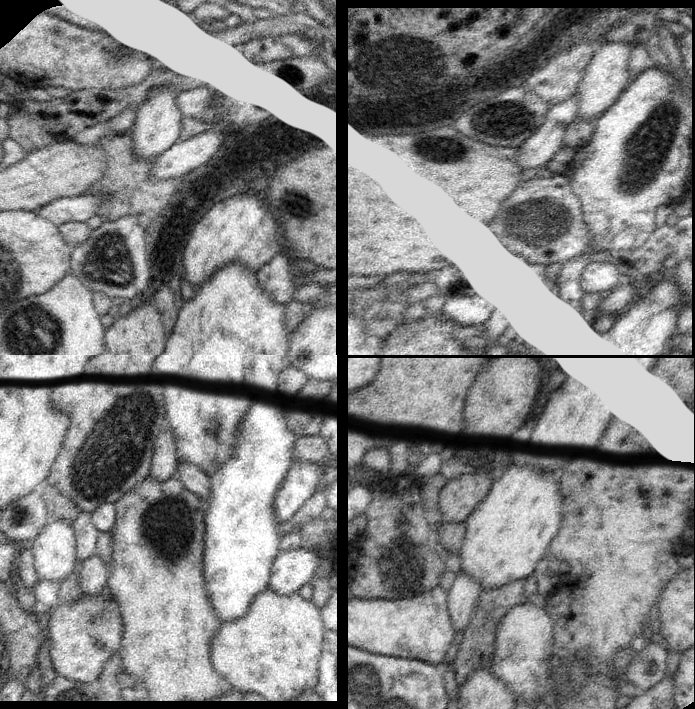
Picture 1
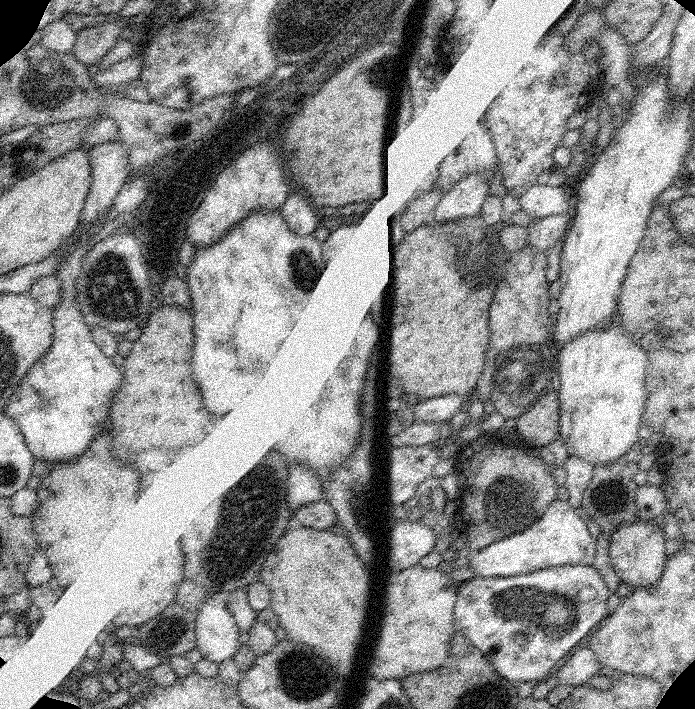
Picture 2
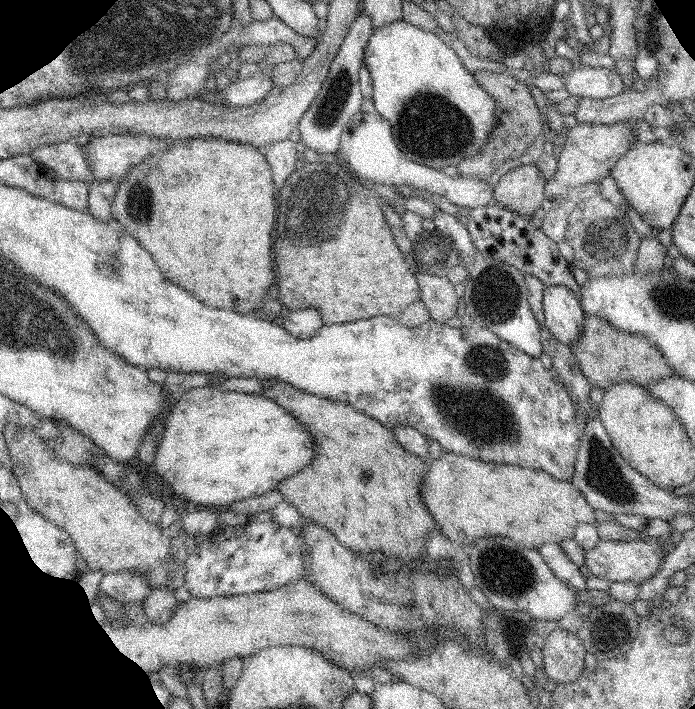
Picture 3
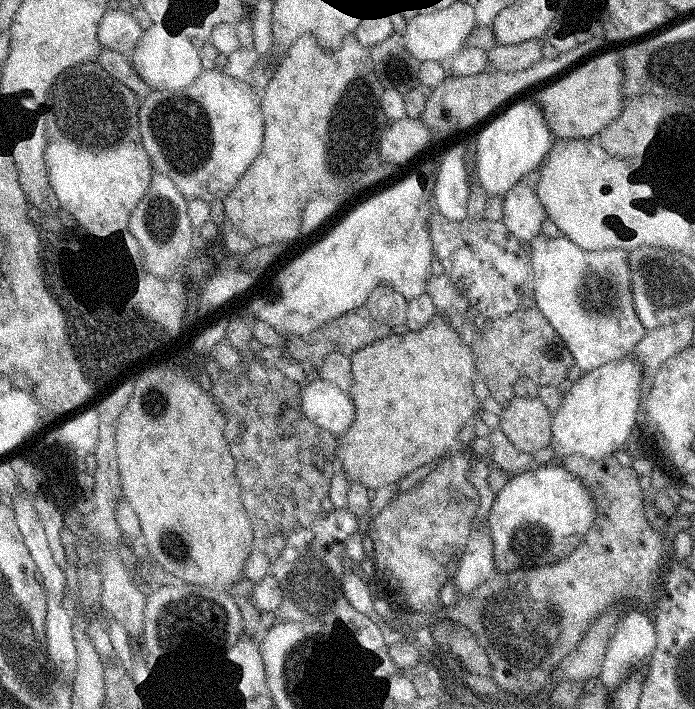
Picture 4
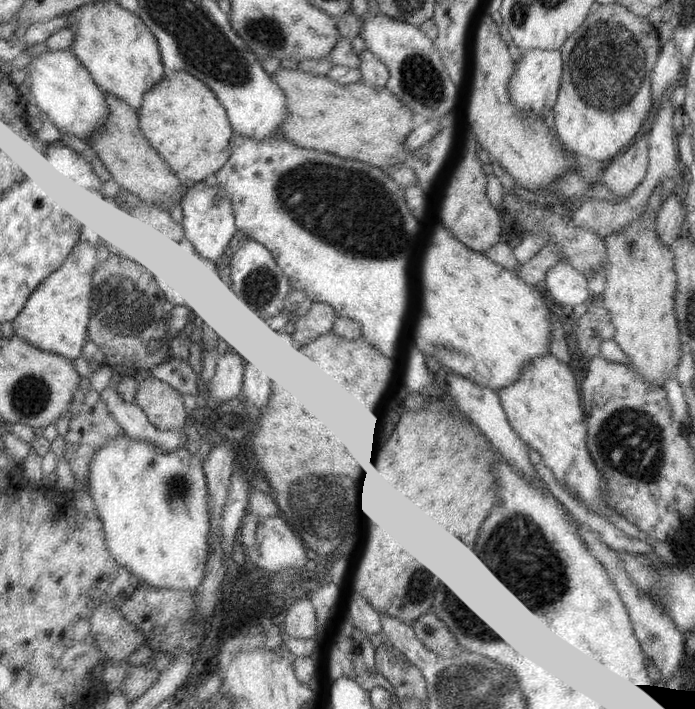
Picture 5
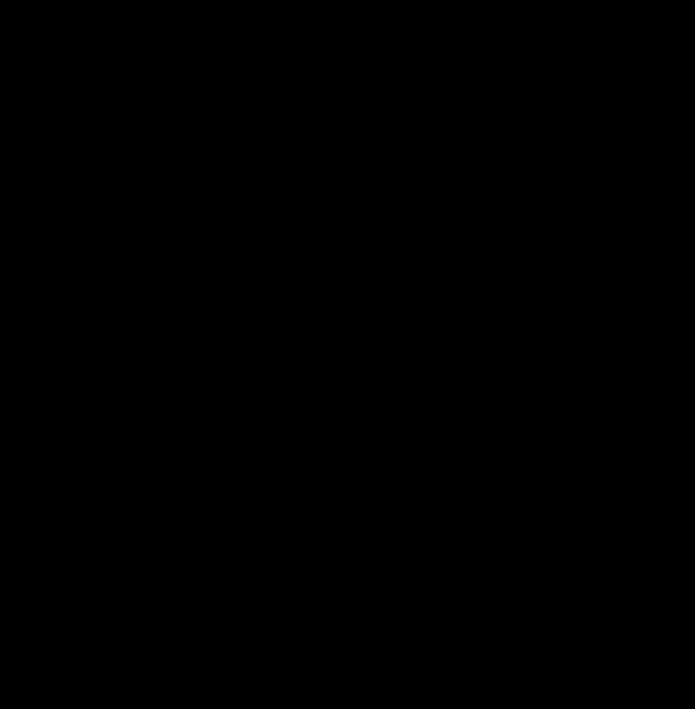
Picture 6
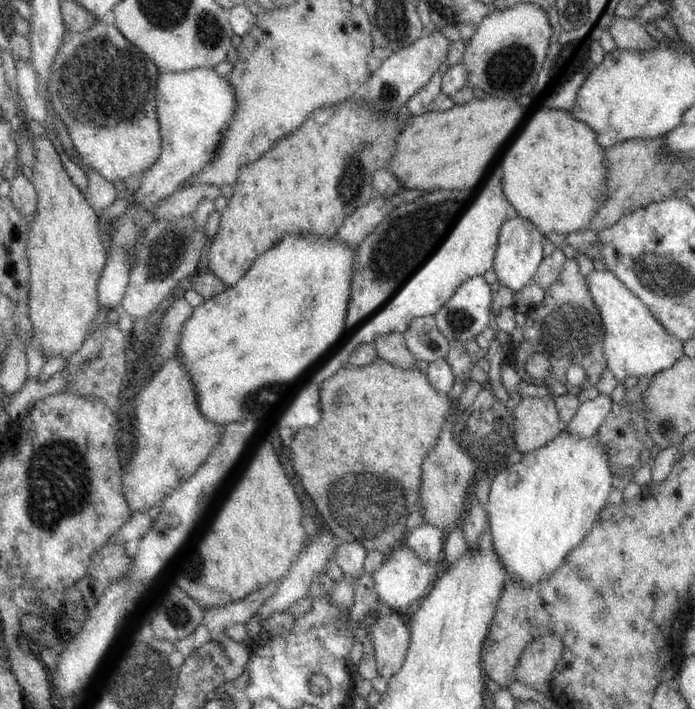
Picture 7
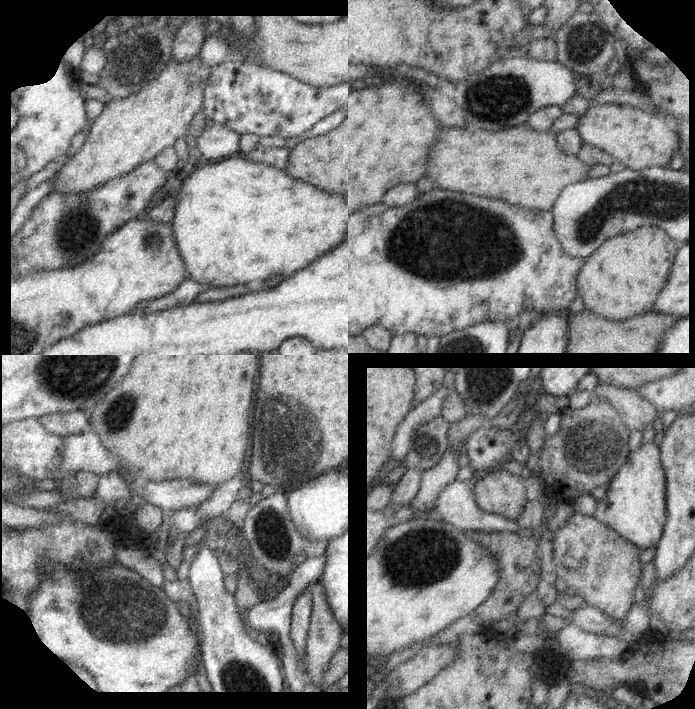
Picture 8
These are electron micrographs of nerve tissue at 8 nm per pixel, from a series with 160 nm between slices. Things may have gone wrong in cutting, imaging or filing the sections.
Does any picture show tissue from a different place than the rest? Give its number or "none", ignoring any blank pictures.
none

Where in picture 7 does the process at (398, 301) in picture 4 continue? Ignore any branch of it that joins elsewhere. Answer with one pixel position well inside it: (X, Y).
(426, 342)

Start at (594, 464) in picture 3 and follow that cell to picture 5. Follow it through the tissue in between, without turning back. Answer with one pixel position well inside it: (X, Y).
(193, 32)

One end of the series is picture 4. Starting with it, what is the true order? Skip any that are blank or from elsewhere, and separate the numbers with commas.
4, 1, 2, 7, 5, 8, 3

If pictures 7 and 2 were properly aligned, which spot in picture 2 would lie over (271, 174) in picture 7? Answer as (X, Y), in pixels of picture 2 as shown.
(148, 403)

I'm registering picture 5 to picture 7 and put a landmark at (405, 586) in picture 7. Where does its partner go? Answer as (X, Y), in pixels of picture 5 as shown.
(288, 564)

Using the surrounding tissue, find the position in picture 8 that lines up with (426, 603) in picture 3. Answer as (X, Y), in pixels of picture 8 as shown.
(404, 64)

